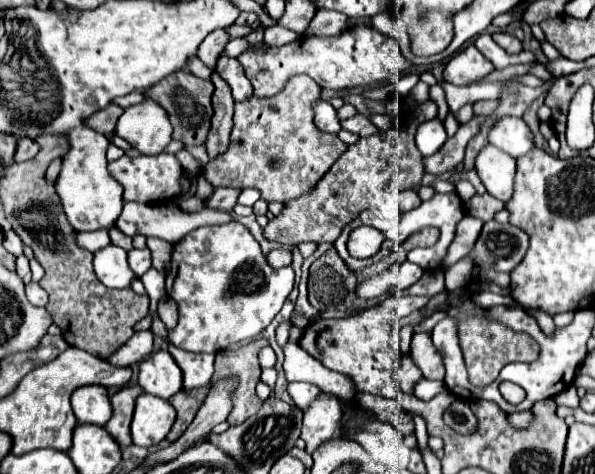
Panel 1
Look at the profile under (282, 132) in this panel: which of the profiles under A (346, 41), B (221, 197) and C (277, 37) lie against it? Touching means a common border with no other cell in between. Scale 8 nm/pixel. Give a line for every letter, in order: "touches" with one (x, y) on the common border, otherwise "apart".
A: touches (287, 81)
B: touches (228, 186)
C: apart

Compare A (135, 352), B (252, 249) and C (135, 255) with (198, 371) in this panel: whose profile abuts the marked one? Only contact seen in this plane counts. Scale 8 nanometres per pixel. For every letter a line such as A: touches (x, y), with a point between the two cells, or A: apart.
A: apart
B: touches (190, 351)
C: apart

